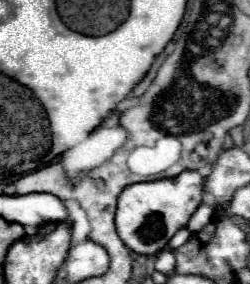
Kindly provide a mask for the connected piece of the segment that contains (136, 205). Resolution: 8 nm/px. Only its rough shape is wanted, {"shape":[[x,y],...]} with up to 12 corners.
{"shape":[[205,176],[127,186],[119,238],[137,254],[161,252],[201,204]]}

